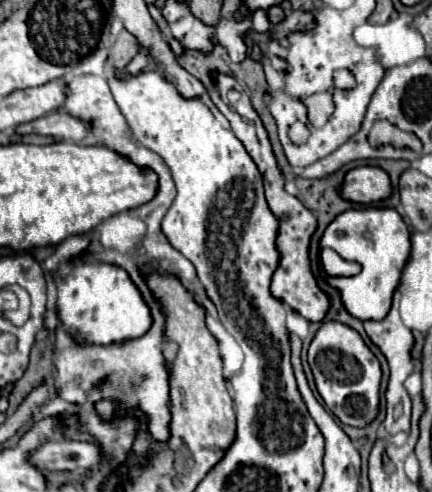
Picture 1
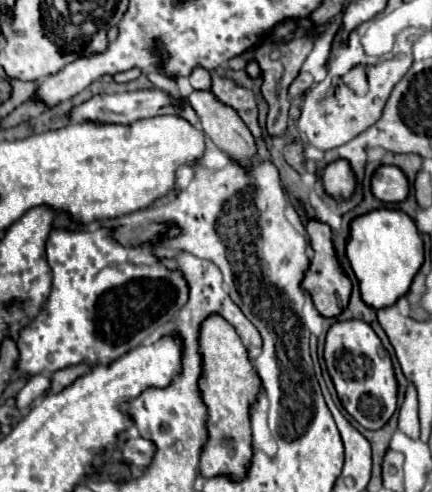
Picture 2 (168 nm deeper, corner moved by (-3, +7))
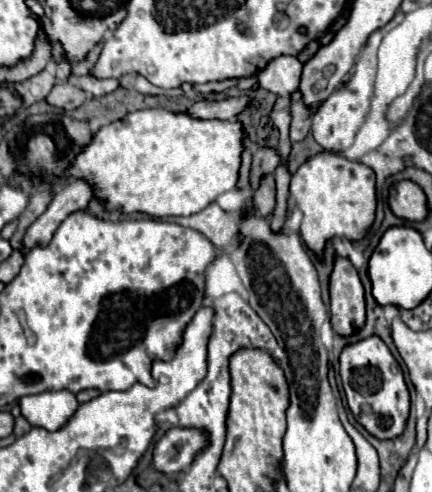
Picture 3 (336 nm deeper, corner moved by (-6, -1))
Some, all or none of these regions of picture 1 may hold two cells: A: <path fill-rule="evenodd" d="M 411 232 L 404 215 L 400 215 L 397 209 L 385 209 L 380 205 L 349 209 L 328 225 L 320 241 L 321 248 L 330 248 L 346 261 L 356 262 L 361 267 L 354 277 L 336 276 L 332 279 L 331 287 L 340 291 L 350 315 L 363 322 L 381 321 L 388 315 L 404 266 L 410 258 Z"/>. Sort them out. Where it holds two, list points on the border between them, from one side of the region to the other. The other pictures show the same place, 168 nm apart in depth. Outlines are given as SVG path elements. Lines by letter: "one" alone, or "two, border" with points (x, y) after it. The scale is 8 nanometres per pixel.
A: one

